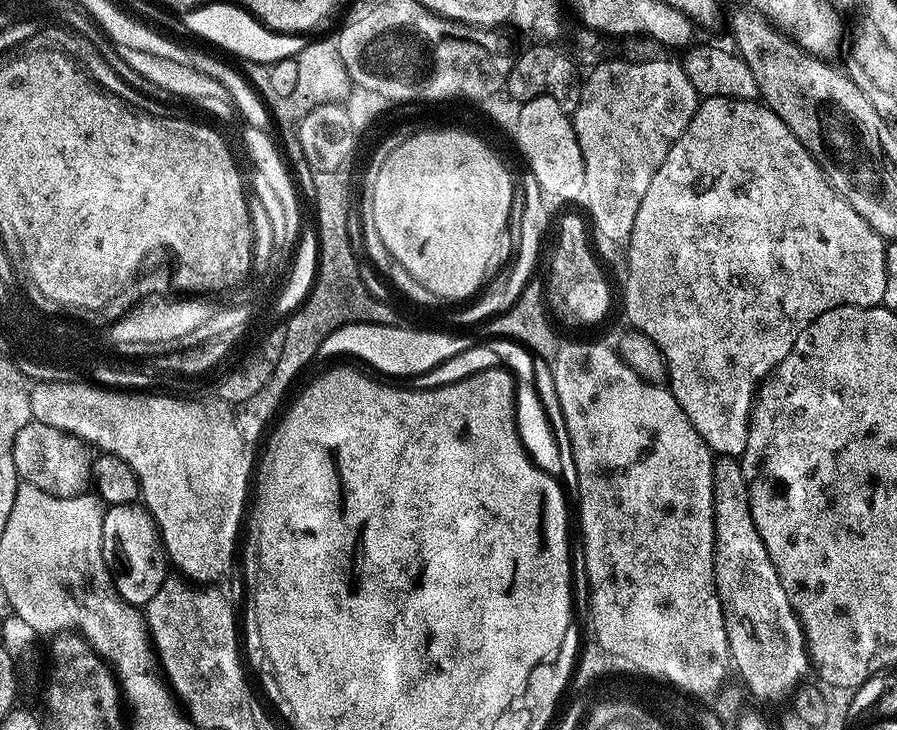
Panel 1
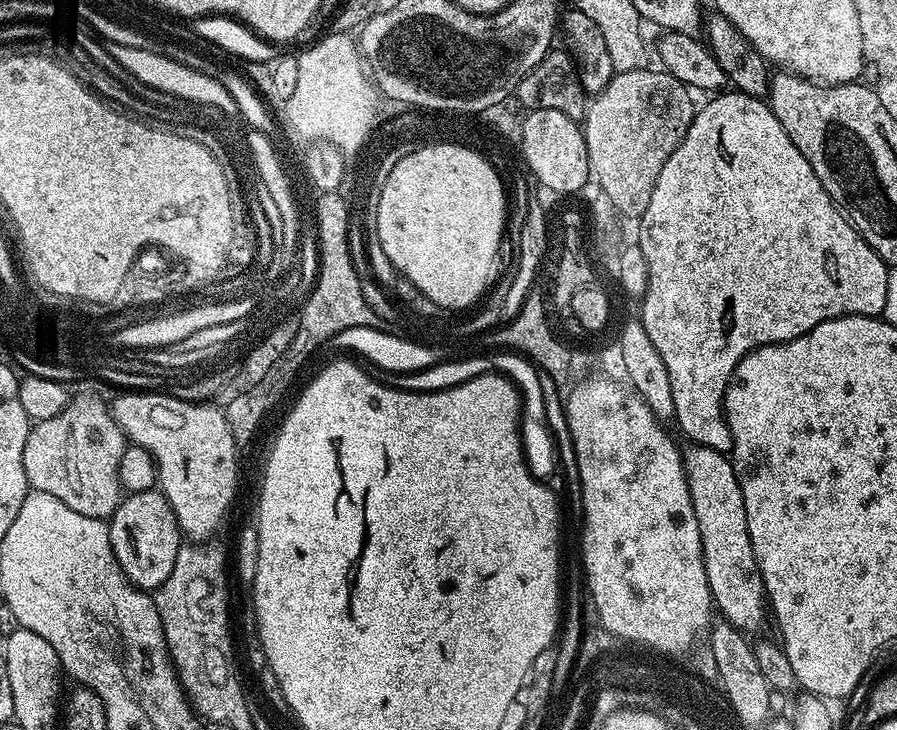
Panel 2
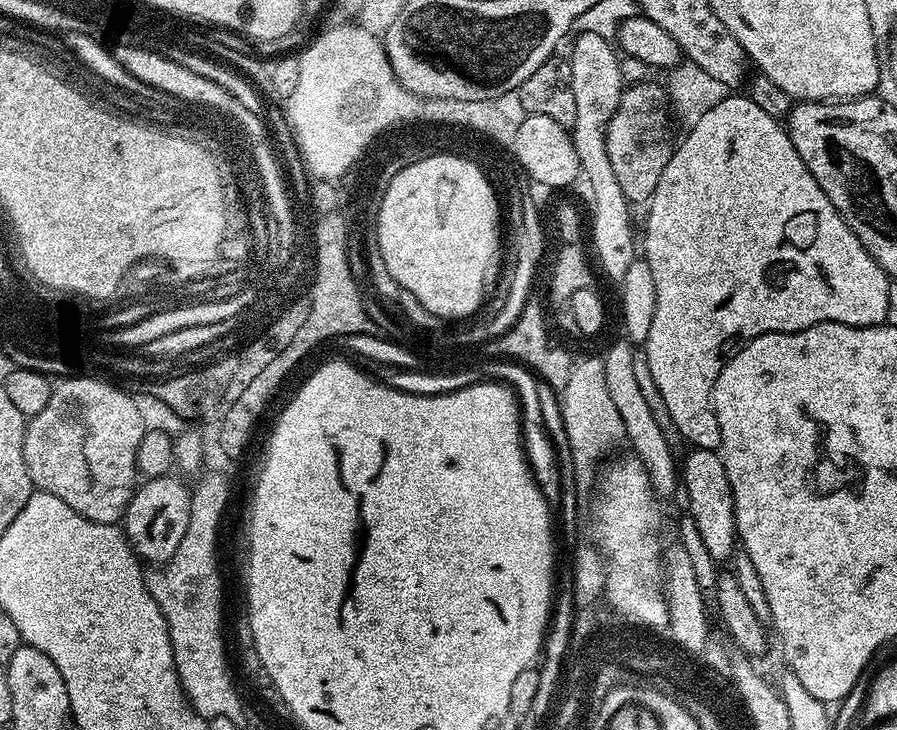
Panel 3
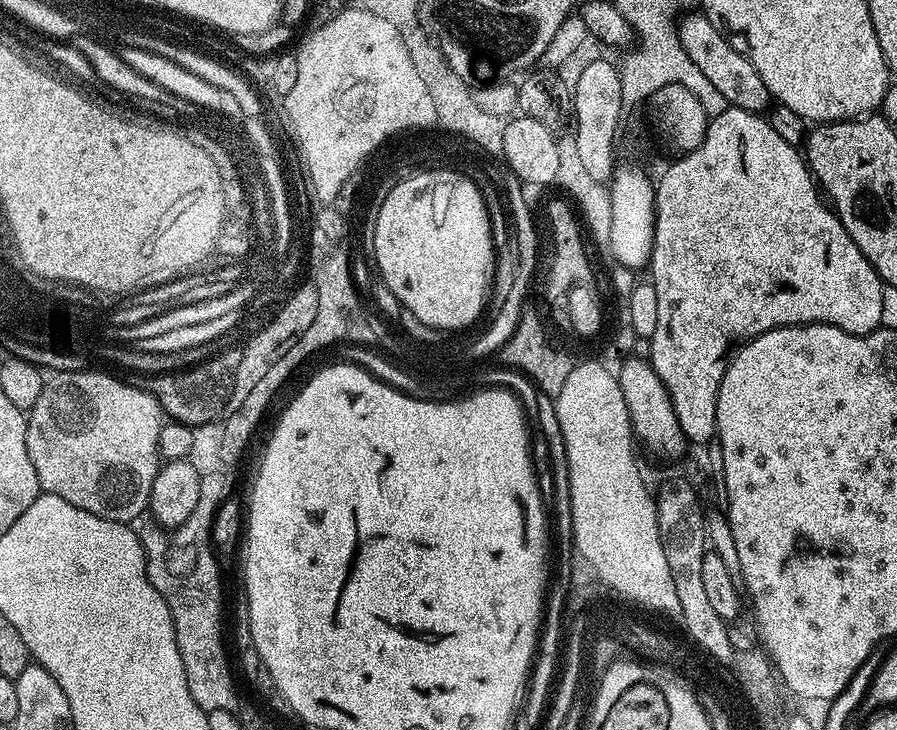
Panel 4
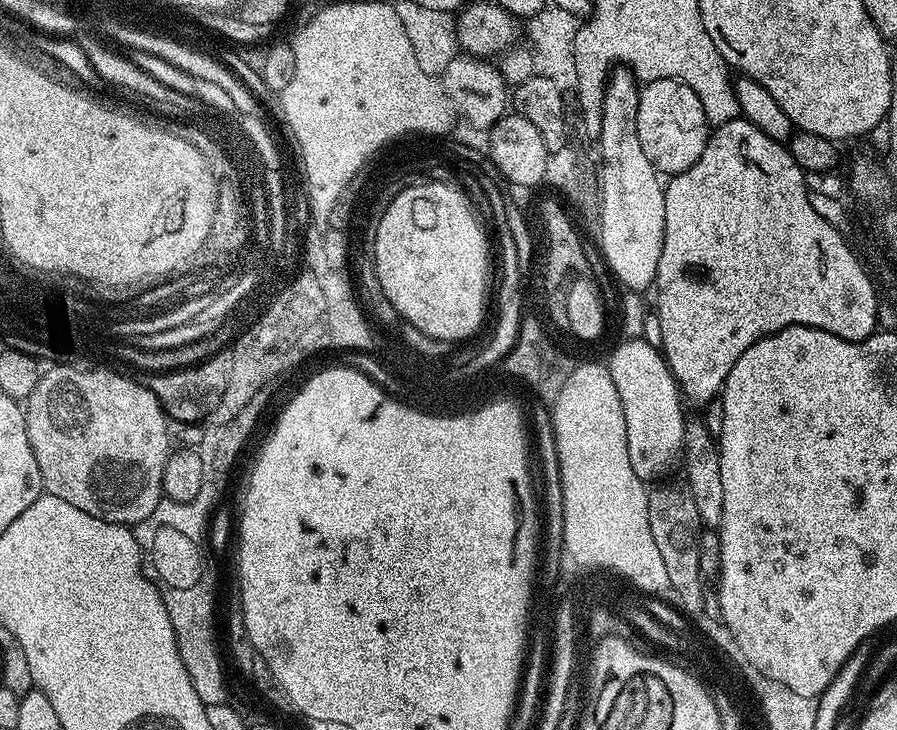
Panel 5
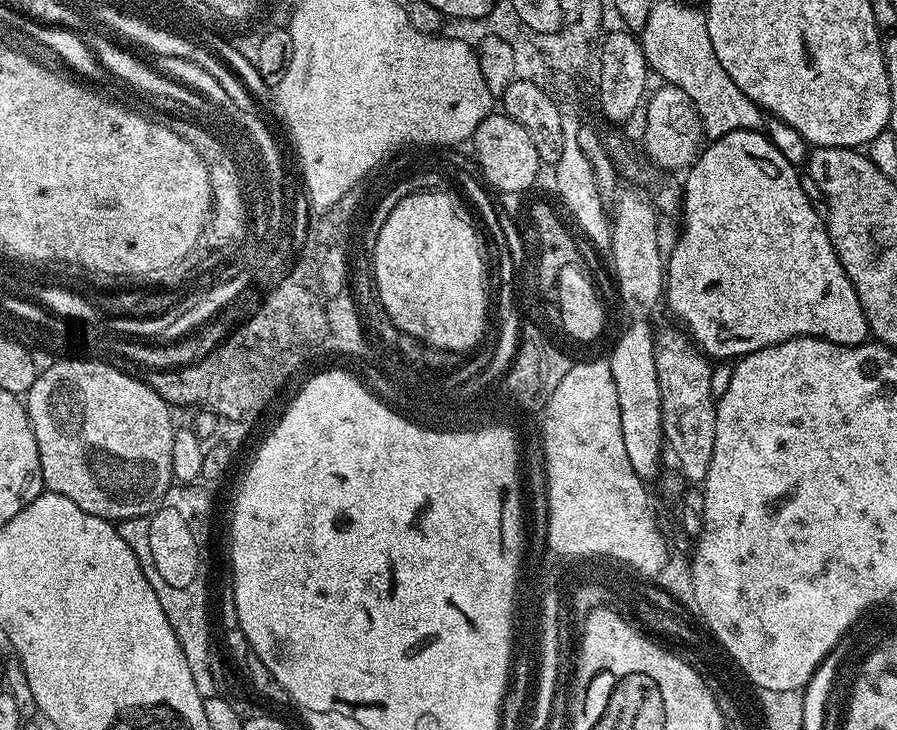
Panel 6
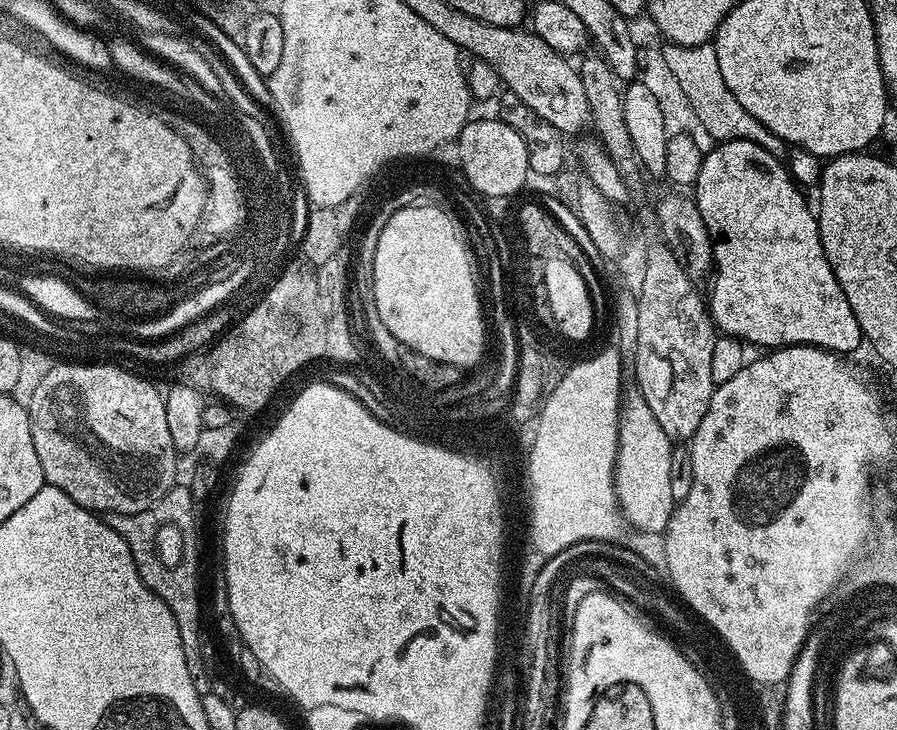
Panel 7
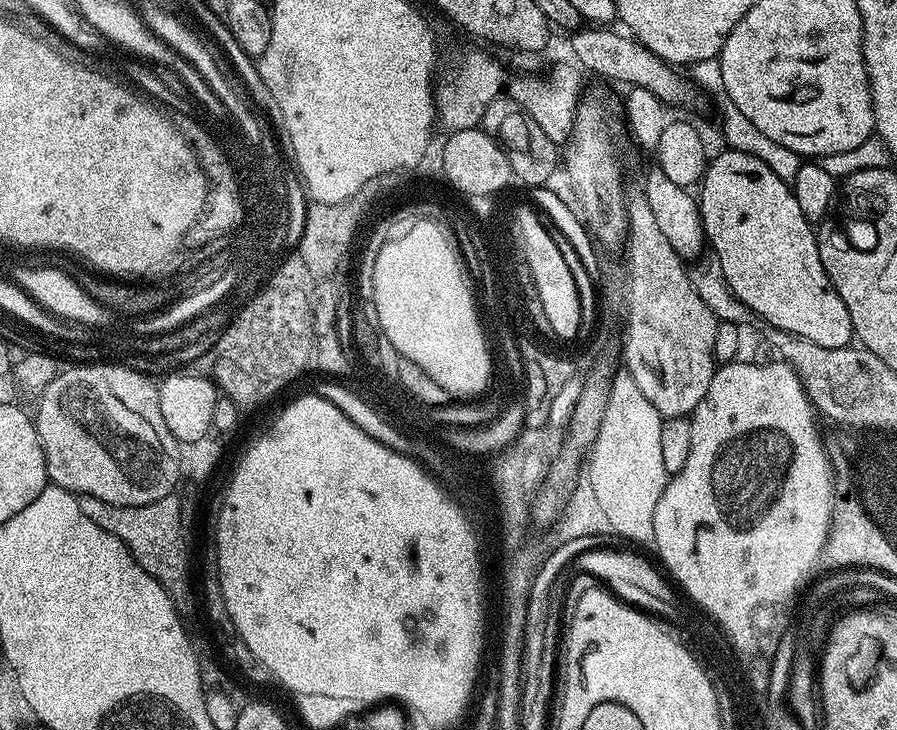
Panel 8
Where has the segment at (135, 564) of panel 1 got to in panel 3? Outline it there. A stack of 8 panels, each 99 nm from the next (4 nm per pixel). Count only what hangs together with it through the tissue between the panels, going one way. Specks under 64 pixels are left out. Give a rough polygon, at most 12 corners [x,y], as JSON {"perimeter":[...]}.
{"perimeter":[[176,474],[145,479],[124,511],[132,549],[164,564],[190,526]]}

